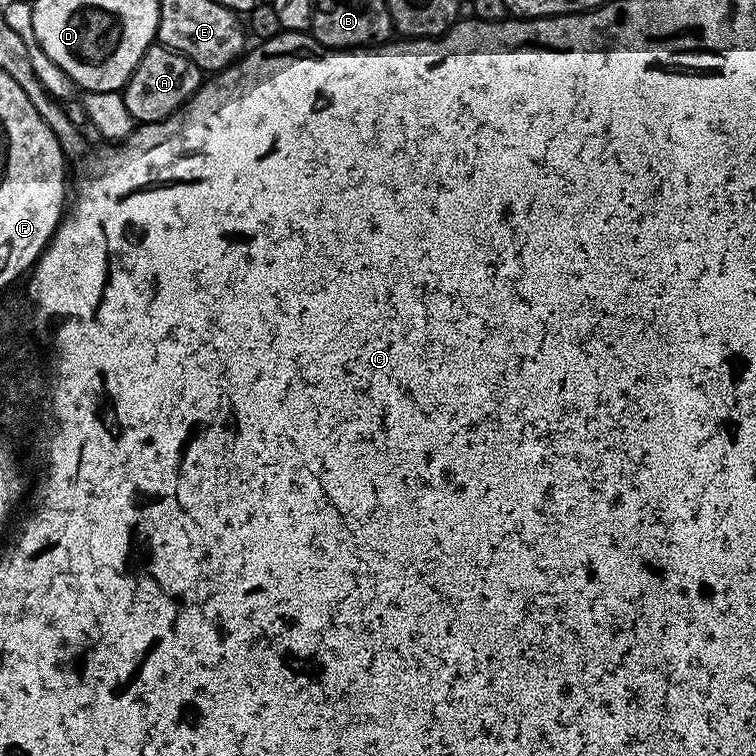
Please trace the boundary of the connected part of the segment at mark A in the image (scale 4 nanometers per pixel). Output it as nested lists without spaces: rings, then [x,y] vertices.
[[[154,42],[142,54],[132,77],[122,89],[126,110],[130,110],[133,121],[153,124],[173,116],[191,96],[200,89],[202,73],[200,67],[182,54],[170,50],[165,44]]]

